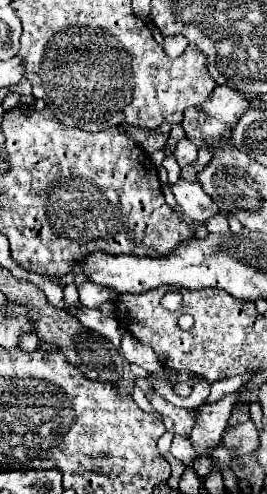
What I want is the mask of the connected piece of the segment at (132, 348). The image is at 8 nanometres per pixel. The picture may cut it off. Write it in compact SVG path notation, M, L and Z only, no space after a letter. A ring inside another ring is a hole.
M124 333L122 337L122 355L126 357L128 363L134 363L150 373L158 373L162 371L164 367L160 365L160 361L156 359L156 353L152 351L152 347L148 345L142 345L138 339L134 339L132 333Z

